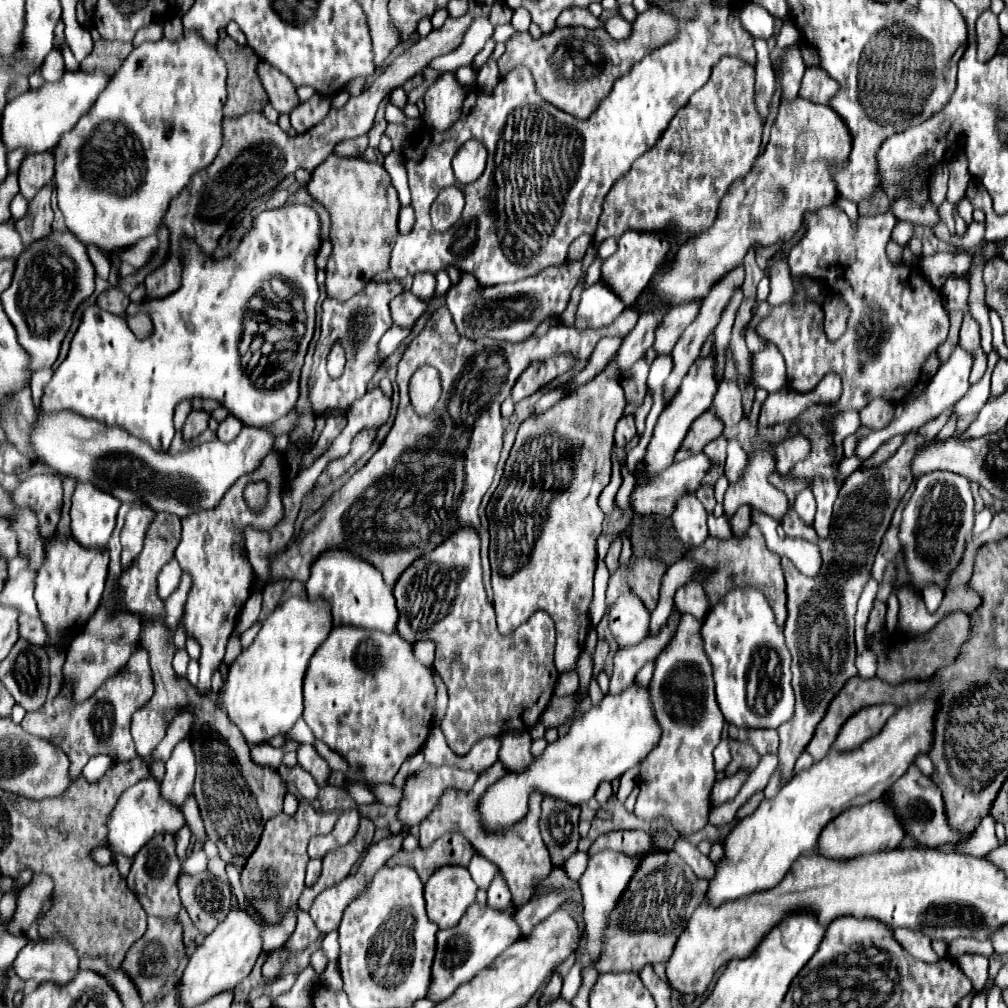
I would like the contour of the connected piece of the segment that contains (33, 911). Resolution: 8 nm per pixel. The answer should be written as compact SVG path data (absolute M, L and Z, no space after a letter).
M38 876L38 880L32 880L28 886L18 888L16 912L8 924L8 932L12 936L24 936L30 930L42 904L52 896L52 888L54 882L48 876Z

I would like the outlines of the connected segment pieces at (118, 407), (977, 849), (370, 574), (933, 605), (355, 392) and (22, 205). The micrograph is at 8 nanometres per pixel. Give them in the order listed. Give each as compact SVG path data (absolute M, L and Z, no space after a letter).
M288 202L282 208L258 214L254 218L252 230L248 230L236 250L222 260L212 260L208 254L198 252L196 242L184 234L180 238L182 286L174 294L168 294L160 300L148 298L144 302L130 302L130 306L126 308L126 314L136 314L142 310L150 314L154 322L152 336L146 340L138 340L132 330L128 330L126 316L116 316L98 308L96 304L90 304L80 318L80 326L70 342L70 352L66 360L56 368L52 380L44 390L42 408L48 412L68 408L82 414L84 418L96 418L108 426L120 426L132 432L132 436L152 444L152 448L156 448L158 452L166 452L172 442L174 406L180 400L188 398L218 400L230 414L238 416L248 426L274 424L280 416L288 414L294 408L298 400L300 374L292 374L284 384L280 384L280 388L268 390L252 386L252 380L248 380L248 376L240 372L240 352L236 352L236 344L240 342L240 324L244 322L244 304L250 300L250 296L260 292L262 282L273 278L281 278L300 288L304 294L304 309L308 312L308 320L305 321L306 334L300 340L300 352L296 356L296 360L302 362L302 356L306 354L308 342L314 332L314 306L318 300L316 254L322 246L320 228L320 216L312 206Z
M988 814L984 820L980 820L974 834L968 836L968 844L960 844L960 848L934 848L934 850L936 852L968 852L968 856L984 856L998 846L1000 842L994 834L994 818Z
M330 550L324 552L320 560L316 560L316 564L312 564L310 572L312 574L306 582L308 600L328 600L332 608L334 626L350 624L358 628L396 634L396 620L398 620L396 598L392 596L392 590L384 584L382 574L368 562L342 550Z
M926 585L922 590L922 597L928 611L933 613L938 610L938 606L944 598L944 592L942 592L942 588L938 588L936 585Z
M382 274L370 280L362 292L358 292L352 300L348 302L338 302L332 298L326 298L322 302L322 332L320 338L326 340L328 352L332 344L340 338L342 346L346 348L346 370L340 378L330 378L328 372L322 372L320 366L312 372L308 380L308 390L310 390L310 406L314 412L324 414L326 410L348 410L358 398L364 396L366 384L372 378L372 374L378 370L380 360L376 356L378 350L378 340L380 336L392 326L388 302L400 294L404 288L402 284L392 276L392 274Z
M16 194L14 200L10 202L10 212L12 212L12 216L14 216L14 218L24 218L24 216L26 216L26 210L28 210L28 202L26 202L20 194Z

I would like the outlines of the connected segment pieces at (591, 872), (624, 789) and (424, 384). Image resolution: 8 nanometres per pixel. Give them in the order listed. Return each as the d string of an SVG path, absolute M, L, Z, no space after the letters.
M604 850L590 857L588 866L584 874L579 879L580 889L583 897L584 914L583 919L586 926L586 932L588 932L588 942L578 958L578 962L572 966L572 970L568 972L568 976L564 978L564 986L562 986L562 998L566 1002L572 1002L572 998L576 996L578 988L580 988L580 972L582 968L586 966L592 966L592 962L598 958L600 950L602 950L602 932L604 932L604 926L606 926L606 920L608 920L608 914L610 910L614 908L616 900L620 898L620 894L626 890L632 874L638 867L638 862L642 860L642 856L636 856L636 858L628 858L628 856L614 852L612 850Z
M640 764L636 768L630 768L622 778L620 778L620 788L618 788L618 800L624 802L628 798L628 794L634 790L636 782L638 782L638 774L640 774Z
M425 365L414 372L409 382L409 397L420 416L432 412L432 408L440 400L440 392L440 374L436 372L436 368Z

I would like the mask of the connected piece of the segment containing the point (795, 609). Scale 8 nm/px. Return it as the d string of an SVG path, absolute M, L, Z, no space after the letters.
M908 434L898 452L884 464L852 472L840 486L840 496L836 498L836 508L830 524L830 536L826 540L818 538L814 532L808 532L808 528L796 528L796 520L782 522L786 536L806 538L808 542L814 542L822 552L822 568L814 578L804 576L800 570L796 570L792 560L782 558L788 592L788 620L784 626L784 636L786 646L792 654L792 686L796 692L794 716L790 722L778 728L778 756L786 780L790 780L792 766L814 736L814 728L824 718L830 700L836 696L836 692L840 692L848 678L856 676L856 602L864 590L864 584L872 578L874 556L880 548L886 528L890 526L892 514L914 480L910 472L910 462L922 444L924 438Z

